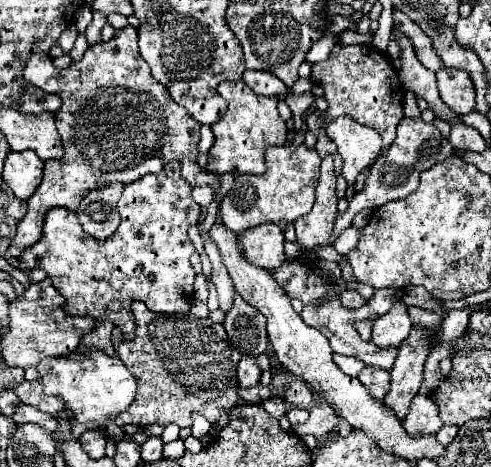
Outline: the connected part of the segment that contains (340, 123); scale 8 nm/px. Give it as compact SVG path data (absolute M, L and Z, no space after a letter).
M348 116L336 118L328 124L326 134L336 142L342 156L342 178L356 192L356 178L362 172L368 172L376 156L382 150L382 136L370 126L352 122Z

